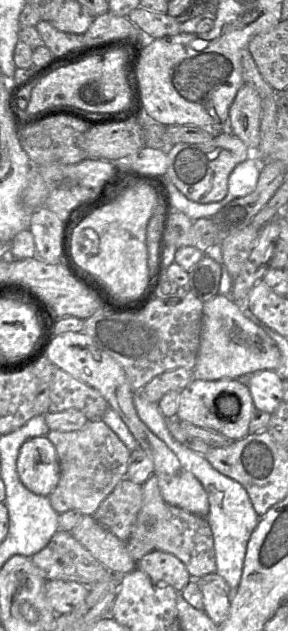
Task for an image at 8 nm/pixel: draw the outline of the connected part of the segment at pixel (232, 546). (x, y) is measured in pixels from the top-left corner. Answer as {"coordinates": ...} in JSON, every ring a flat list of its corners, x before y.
{"coordinates":[[134,392,134,405,144,424,173,451,181,465,199,480,206,491,209,502,206,520,213,535,216,572,227,582,233,592,241,580,248,540,260,519,247,491,240,483,217,471,204,455,196,453,177,441,171,435,167,427,167,418,162,415,157,403,147,401,140,392]]}

